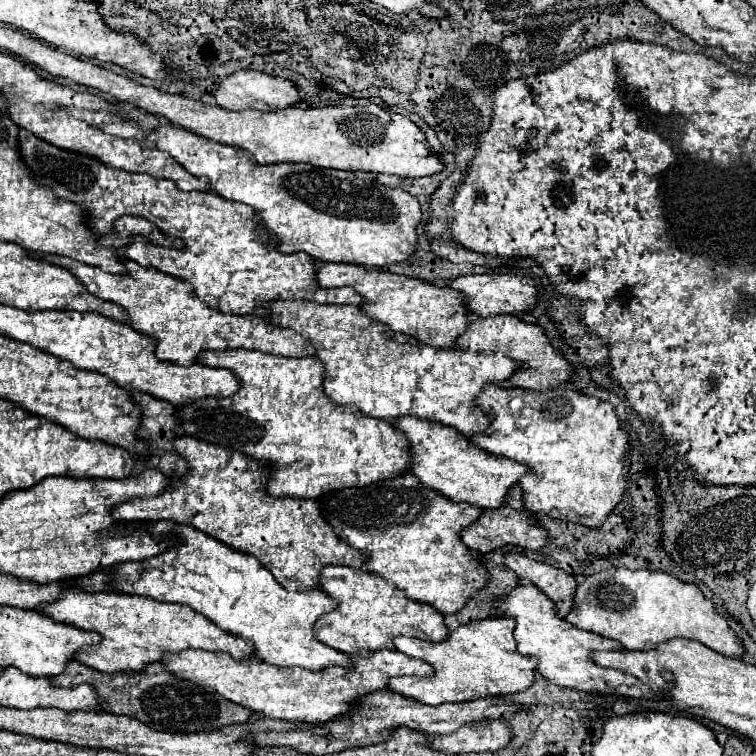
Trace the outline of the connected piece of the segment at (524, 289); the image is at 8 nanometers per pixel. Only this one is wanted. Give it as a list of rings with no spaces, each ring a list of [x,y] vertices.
[[[465,275],[457,277],[449,283],[451,289],[463,291],[467,297],[467,307],[471,313],[479,317],[491,317],[491,315],[517,315],[523,311],[529,311],[537,303],[537,287],[531,279],[521,275]]]

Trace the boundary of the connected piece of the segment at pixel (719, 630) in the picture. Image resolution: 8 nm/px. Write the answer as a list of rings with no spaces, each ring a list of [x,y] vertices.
[[[613,569],[589,575],[577,587],[575,609],[567,617],[579,629],[619,641],[631,651],[649,651],[675,637],[699,641],[725,657],[741,657],[743,641],[729,629],[725,617],[715,611],[711,599],[695,583],[683,583],[661,571]]]

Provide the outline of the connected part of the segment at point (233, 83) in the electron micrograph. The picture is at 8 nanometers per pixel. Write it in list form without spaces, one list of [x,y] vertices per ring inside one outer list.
[[[251,69],[235,71],[233,75],[225,77],[225,81],[213,91],[213,97],[221,107],[231,109],[231,111],[241,111],[241,109],[279,111],[279,109],[293,107],[301,101],[299,89],[293,81],[281,79],[281,77],[275,77],[275,75],[267,75],[267,73],[261,73],[261,71],[251,71]]]

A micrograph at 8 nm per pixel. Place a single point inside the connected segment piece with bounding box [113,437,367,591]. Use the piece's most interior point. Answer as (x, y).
(224, 494)

